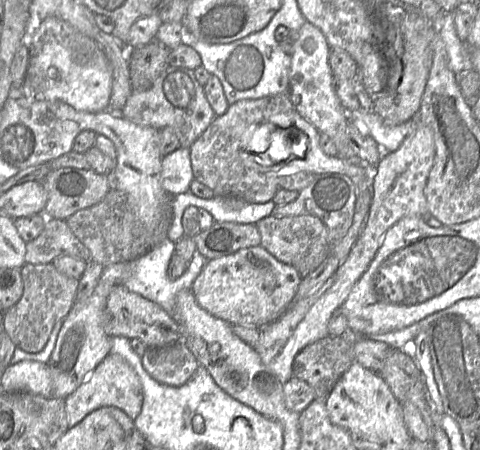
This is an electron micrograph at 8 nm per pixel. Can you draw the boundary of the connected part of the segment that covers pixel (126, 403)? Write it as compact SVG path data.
M109 353L90 373L85 381L65 398L68 428L81 422L89 413L101 407L116 407L132 420L141 412L143 388L139 376L120 355Z

